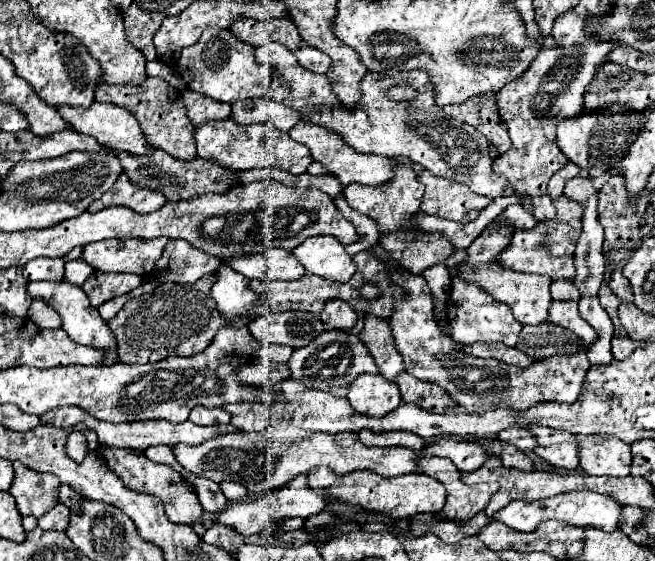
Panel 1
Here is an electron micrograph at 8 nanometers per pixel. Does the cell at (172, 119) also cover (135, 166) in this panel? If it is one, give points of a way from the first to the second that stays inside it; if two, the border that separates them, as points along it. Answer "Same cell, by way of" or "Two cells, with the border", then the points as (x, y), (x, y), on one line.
Two cells, with the border (156, 150), (166, 151), (167, 153), (173, 155), (173, 157), (176, 157), (177, 159), (182, 159), (184, 162), (194, 161), (198, 156)

